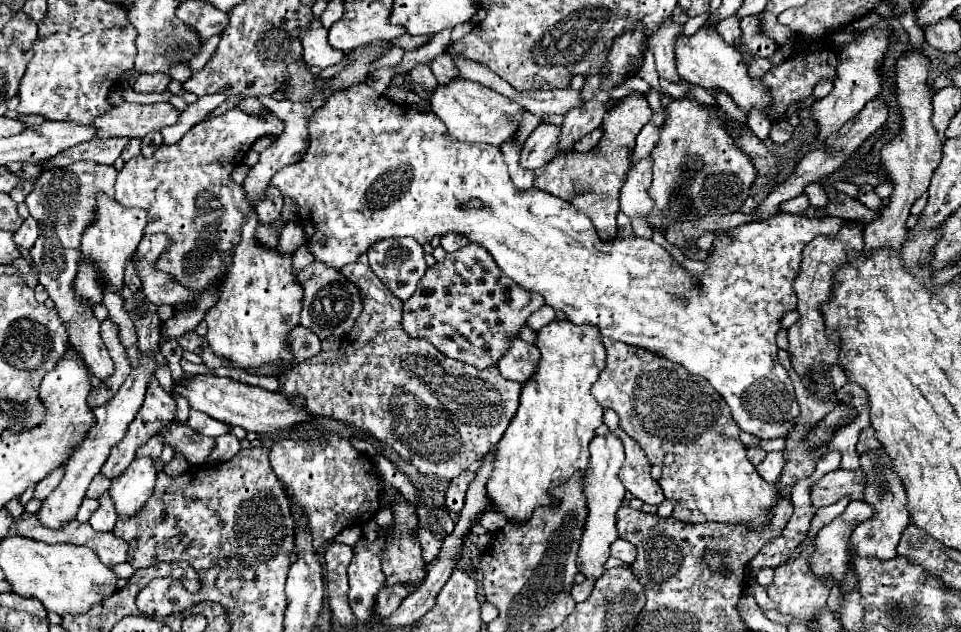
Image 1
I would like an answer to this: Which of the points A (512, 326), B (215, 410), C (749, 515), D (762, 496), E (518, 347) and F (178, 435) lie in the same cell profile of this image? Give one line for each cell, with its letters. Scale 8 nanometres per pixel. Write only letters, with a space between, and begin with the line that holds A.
A
B
C D
E
F

